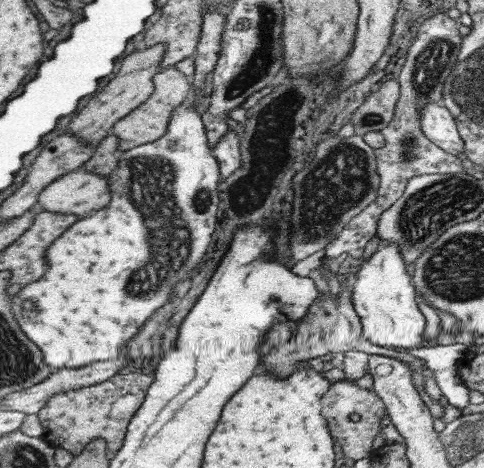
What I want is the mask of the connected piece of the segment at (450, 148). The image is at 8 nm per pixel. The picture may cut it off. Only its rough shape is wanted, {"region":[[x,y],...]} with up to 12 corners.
{"region":[[440,103],[420,107],[420,130],[458,157],[464,149],[452,115]]}

